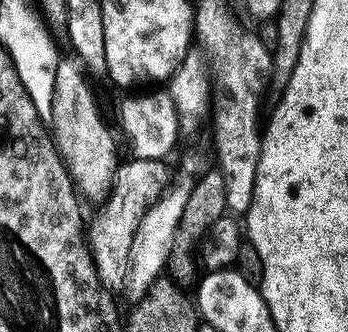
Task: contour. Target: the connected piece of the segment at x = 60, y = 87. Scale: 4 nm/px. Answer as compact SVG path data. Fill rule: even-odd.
M58 60L55 91L51 103L51 136L61 160L65 162L76 192L86 202L101 193L109 193L117 180L118 162L113 162L113 137L101 122L101 113L93 102L93 93L85 82L82 66L75 61Z

